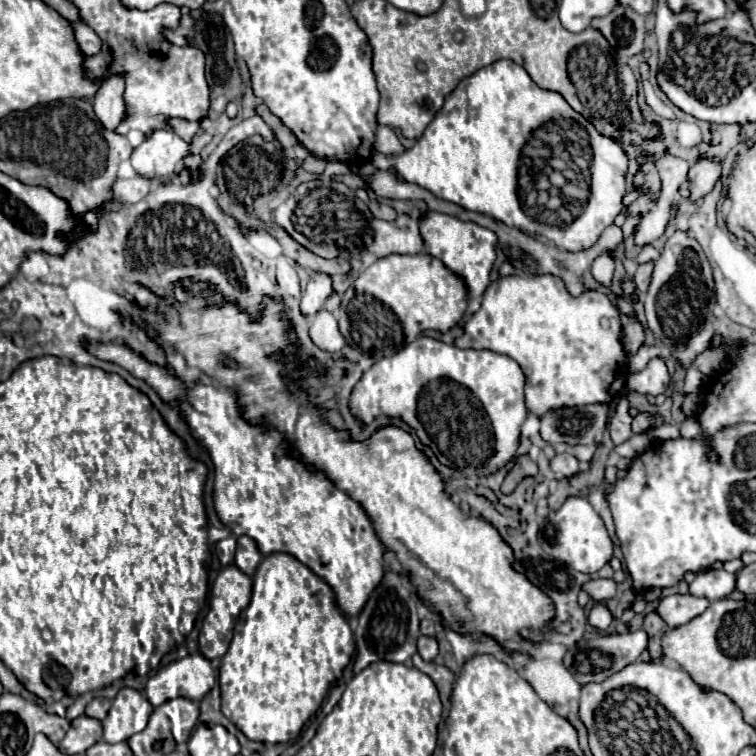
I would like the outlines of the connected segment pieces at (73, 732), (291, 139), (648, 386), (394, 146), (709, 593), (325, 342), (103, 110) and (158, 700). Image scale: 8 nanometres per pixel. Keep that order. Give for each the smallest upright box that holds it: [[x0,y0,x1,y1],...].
[[58,715,102,755],[258,109,298,149],[626,357,670,397],[374,125,404,155],[688,569,736,601],[310,311,346,353],[94,75,124,131],[146,655,216,707]]

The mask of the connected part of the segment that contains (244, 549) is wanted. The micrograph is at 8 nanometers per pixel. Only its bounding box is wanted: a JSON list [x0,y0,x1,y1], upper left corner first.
[234,537,262,575]

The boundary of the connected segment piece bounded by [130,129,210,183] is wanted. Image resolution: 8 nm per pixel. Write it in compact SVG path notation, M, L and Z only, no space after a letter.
M160 129L134 149L130 161L138 175L154 179L158 183L170 183L176 177L176 163L188 155L200 153L208 139L210 135L204 133L202 137L196 137L194 143L186 143L174 131Z

